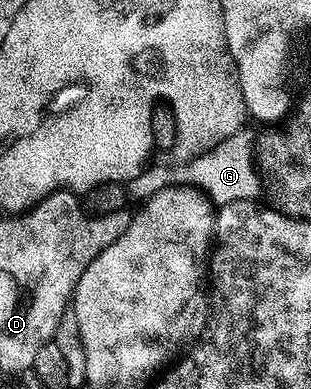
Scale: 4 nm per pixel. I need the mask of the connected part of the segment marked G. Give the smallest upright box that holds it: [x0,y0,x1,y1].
[126,128,262,206]

